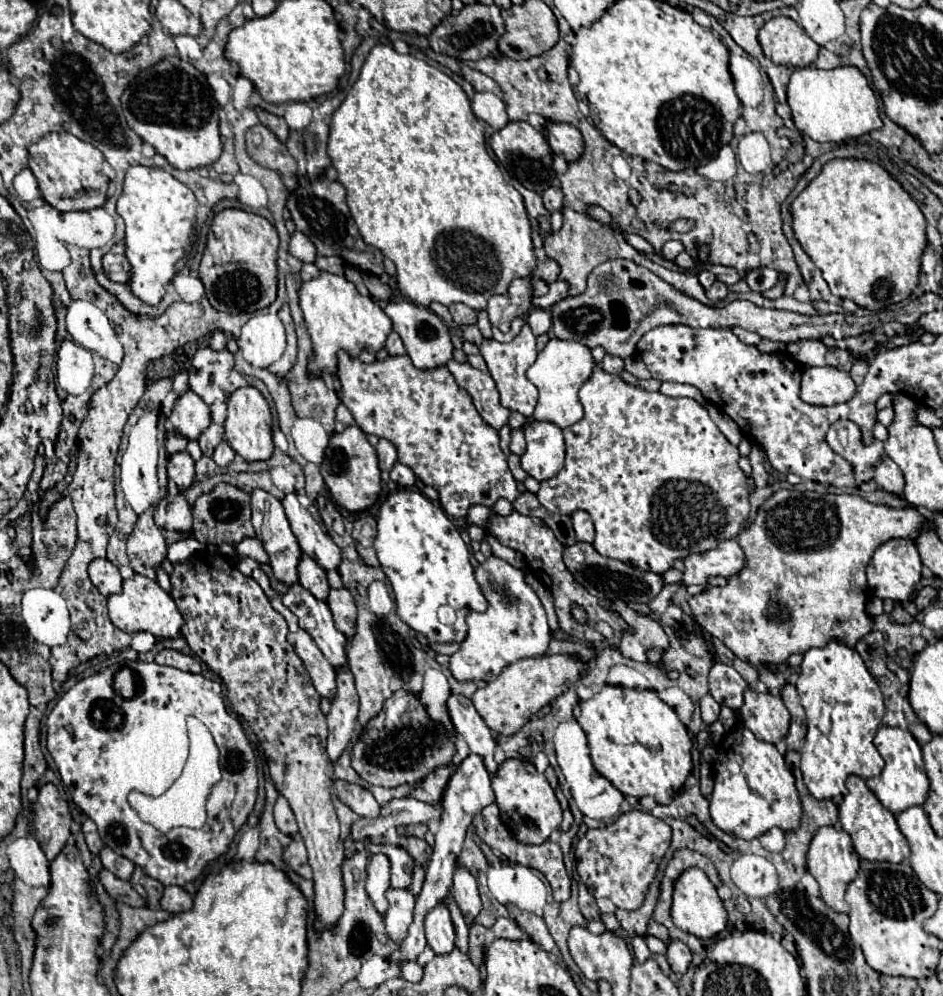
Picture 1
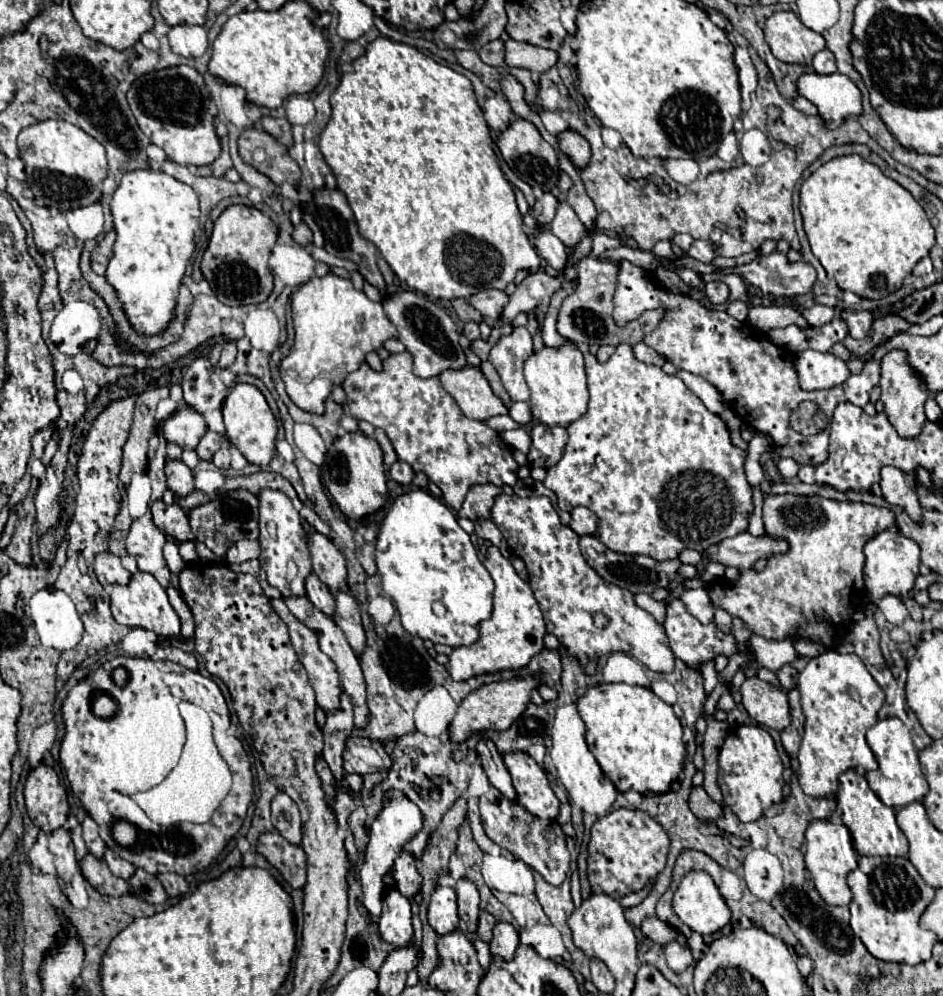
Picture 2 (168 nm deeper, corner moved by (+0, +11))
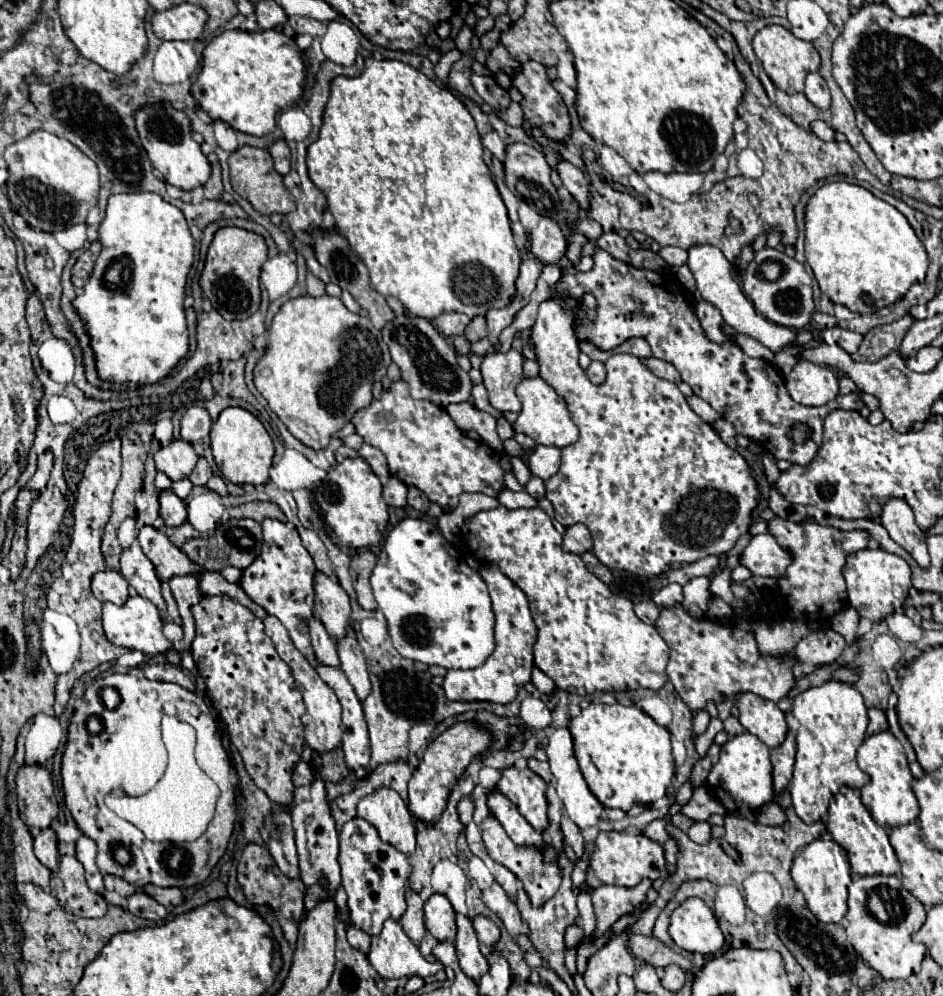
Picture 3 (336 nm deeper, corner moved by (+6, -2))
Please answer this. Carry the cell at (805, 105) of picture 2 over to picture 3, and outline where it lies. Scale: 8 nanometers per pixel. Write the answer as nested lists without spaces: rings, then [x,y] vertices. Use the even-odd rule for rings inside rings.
[[[816,119],[816,121],[812,121],[812,133],[816,135],[816,137],[820,137],[822,141],[832,141],[834,139],[834,131],[824,123],[824,121],[820,121],[820,119]]]

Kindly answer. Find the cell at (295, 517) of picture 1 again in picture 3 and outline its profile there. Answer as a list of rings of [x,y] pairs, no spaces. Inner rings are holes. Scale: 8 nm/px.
[[[316,571],[314,577],[314,611],[318,619],[324,623],[326,631],[340,639],[346,635],[346,627],[350,621],[350,599],[348,593],[340,587],[340,583],[322,571]]]

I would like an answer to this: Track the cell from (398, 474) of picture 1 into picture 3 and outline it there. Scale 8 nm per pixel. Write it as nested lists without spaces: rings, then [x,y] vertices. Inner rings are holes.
[[[390,477],[384,485],[384,499],[388,505],[404,507],[406,505],[406,491],[408,491],[408,487],[400,479]]]

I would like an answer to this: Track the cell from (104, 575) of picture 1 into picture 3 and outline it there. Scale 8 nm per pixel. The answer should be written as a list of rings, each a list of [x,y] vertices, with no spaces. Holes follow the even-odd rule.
[[[100,571],[92,577],[92,593],[100,601],[124,605],[128,599],[128,583],[118,571]]]

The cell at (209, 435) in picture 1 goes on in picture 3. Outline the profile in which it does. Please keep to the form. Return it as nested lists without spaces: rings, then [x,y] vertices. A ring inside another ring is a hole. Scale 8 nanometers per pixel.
[[[200,457],[198,463],[196,463],[196,467],[194,467],[194,471],[192,471],[192,475],[190,475],[190,481],[192,481],[194,485],[206,485],[206,481],[208,481],[210,477],[212,477],[210,465],[208,465],[208,461],[206,461],[204,457]]]

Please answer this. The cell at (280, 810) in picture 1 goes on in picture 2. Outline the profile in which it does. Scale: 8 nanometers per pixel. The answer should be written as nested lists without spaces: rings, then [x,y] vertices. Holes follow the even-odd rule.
[[[278,792],[272,802],[272,824],[274,828],[294,846],[300,844],[302,840],[302,830],[300,830],[300,812],[296,802],[286,796],[284,792]]]

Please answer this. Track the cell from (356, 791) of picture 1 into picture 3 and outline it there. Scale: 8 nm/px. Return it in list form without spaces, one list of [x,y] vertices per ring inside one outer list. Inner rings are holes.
[[[300,761],[300,763],[296,765],[296,771],[294,771],[294,785],[296,785],[296,787],[302,787],[302,785],[304,785],[304,787],[310,787],[312,781],[314,781],[314,775],[312,775],[310,765],[304,763],[304,761]]]

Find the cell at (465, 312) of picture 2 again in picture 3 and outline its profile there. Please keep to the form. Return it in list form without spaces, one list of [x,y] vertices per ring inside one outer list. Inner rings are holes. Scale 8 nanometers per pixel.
[[[474,317],[472,321],[470,321],[470,325],[466,327],[466,331],[464,331],[464,337],[470,341],[470,343],[476,343],[476,341],[480,341],[482,337],[486,337],[488,335],[488,331],[486,331],[486,319],[484,317]]]

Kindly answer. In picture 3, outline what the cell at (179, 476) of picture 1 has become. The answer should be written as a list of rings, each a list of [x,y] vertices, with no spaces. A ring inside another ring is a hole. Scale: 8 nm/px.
[[[172,489],[160,493],[160,515],[166,525],[182,525],[186,521],[186,503]]]

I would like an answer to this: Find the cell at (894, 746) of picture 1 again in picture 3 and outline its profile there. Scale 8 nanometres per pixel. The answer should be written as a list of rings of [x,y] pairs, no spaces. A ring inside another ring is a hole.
[[[890,731],[870,735],[860,745],[856,759],[858,759],[860,769],[870,775],[870,783],[862,787],[862,803],[870,811],[874,821],[882,827],[898,827],[898,825],[916,821],[920,807],[912,791],[914,777],[908,769],[908,759],[906,759],[902,743]]]

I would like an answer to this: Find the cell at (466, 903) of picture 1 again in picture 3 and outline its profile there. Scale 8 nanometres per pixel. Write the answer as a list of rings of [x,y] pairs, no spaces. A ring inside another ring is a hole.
[[[458,913],[456,923],[458,923],[458,935],[454,943],[456,943],[456,955],[460,961],[460,967],[468,977],[480,979],[480,975],[488,971],[488,961],[478,949],[478,939],[476,939],[472,921],[466,915]]]

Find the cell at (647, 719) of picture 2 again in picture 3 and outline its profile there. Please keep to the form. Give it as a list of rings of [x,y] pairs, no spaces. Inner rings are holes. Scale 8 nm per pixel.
[[[590,703],[570,721],[568,729],[574,737],[574,753],[580,771],[604,807],[628,811],[636,803],[650,805],[666,795],[674,775],[668,729],[660,727],[650,715],[644,715],[634,703]]]

